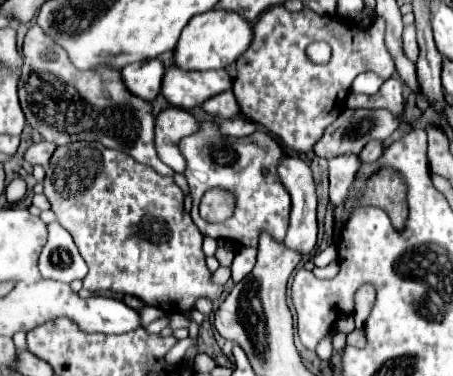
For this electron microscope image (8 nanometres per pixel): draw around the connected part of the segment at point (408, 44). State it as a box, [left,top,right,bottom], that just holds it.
[403,26,419,62]

